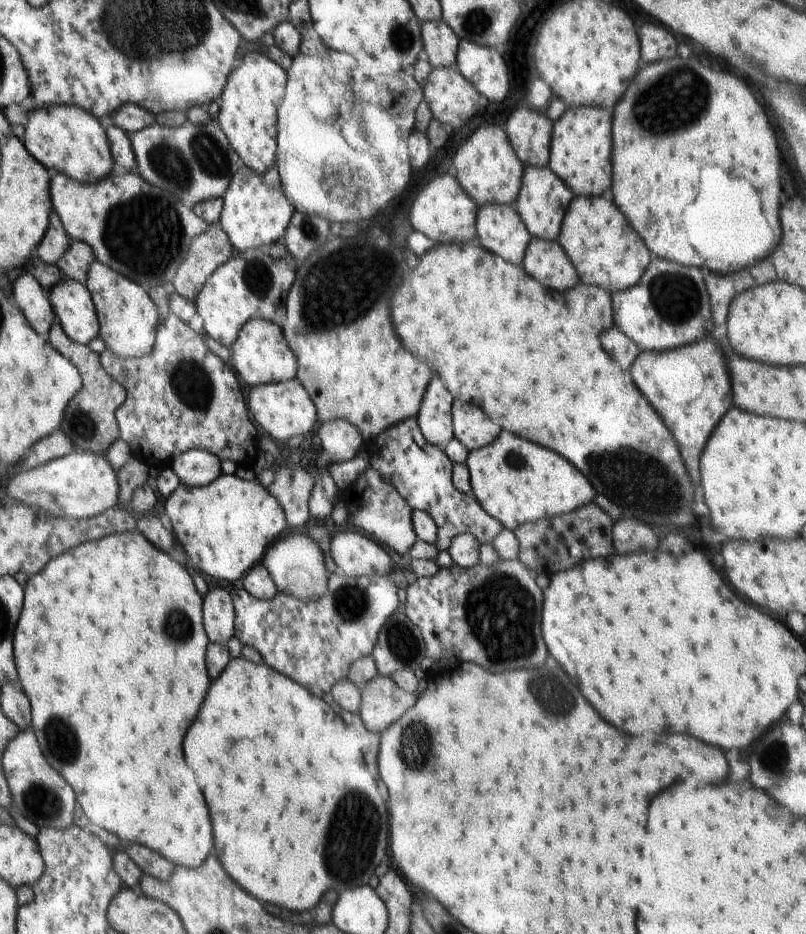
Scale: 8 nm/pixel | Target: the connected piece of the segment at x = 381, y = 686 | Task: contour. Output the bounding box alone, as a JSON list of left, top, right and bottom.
[360,675,416,733]

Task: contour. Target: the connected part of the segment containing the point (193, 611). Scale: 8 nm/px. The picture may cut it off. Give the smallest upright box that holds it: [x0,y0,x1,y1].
[13,532,214,869]

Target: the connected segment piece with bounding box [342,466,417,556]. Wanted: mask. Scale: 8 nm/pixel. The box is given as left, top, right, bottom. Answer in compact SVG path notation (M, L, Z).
M368 466L366 471L358 476L358 480L352 482L342 492L342 498L346 504L349 528L358 530L364 535L371 534L374 540L378 540L382 546L392 548L394 553L401 556L411 550L417 539L412 526L412 508L398 494L396 488L388 480L384 480L374 468Z

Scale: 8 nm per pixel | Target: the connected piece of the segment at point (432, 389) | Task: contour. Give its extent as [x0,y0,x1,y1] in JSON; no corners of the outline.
[416,372,454,450]

